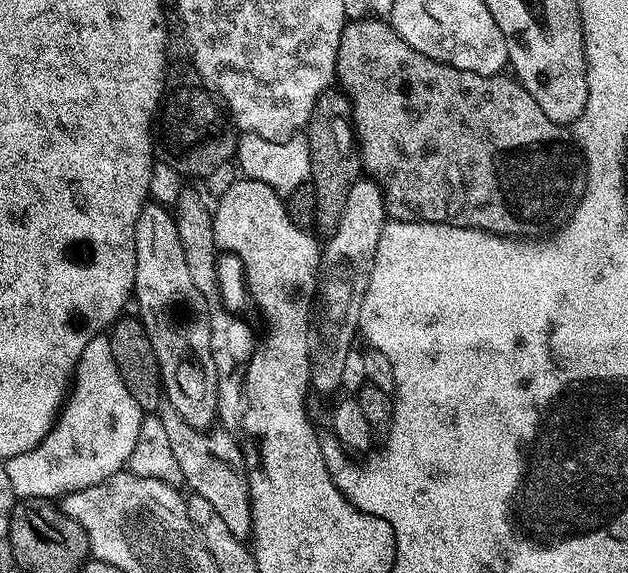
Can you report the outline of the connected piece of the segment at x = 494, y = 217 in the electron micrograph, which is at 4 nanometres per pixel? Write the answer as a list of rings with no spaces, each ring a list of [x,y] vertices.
[[[368,18],[366,20],[350,21],[343,28],[341,34],[341,46],[337,46],[337,62],[335,63],[335,80],[342,93],[347,96],[351,103],[351,123],[354,124],[355,138],[359,146],[359,159],[361,168],[370,179],[374,180],[375,185],[383,192],[383,210],[391,220],[400,220],[401,222],[421,222],[422,224],[452,224],[453,226],[461,226],[462,228],[480,228],[486,232],[496,232],[499,236],[510,236],[512,238],[527,238],[532,234],[539,234],[542,228],[554,229],[556,226],[566,224],[567,219],[575,212],[575,207],[579,205],[579,199],[583,196],[583,191],[587,185],[587,169],[583,162],[583,157],[576,145],[573,143],[573,136],[564,125],[553,122],[553,118],[545,115],[545,110],[541,110],[541,106],[537,106],[537,102],[533,102],[533,94],[529,94],[529,90],[525,90],[525,86],[520,84],[518,80],[507,74],[498,76],[482,76],[476,72],[469,70],[461,70],[454,68],[448,64],[442,64],[439,60],[421,54],[417,50],[413,50],[413,46],[409,46],[409,42],[405,42],[405,38],[401,38],[401,34],[397,34],[397,30],[391,27],[390,23],[383,18]]]

